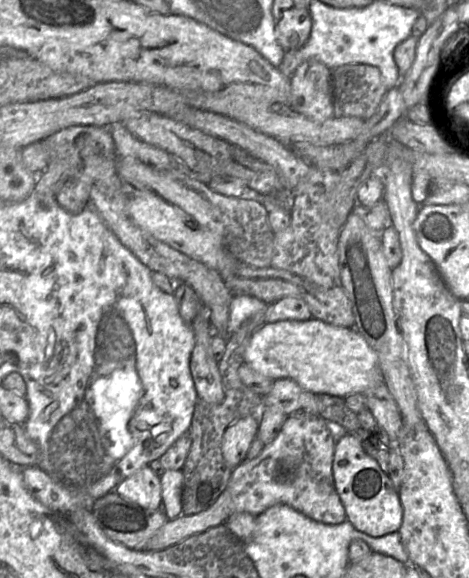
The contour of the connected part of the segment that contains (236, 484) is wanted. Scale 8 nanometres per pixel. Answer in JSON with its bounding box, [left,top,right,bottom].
[226,415,346,525]

